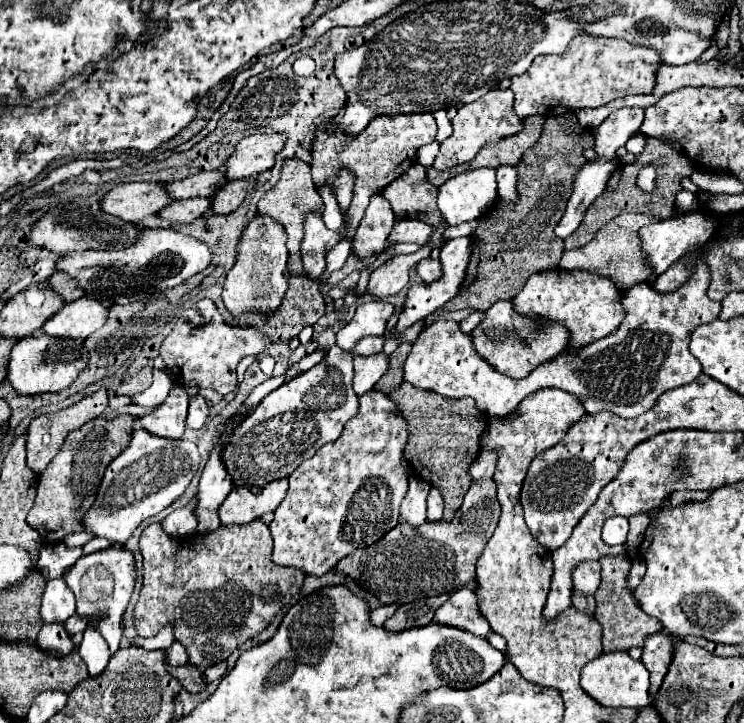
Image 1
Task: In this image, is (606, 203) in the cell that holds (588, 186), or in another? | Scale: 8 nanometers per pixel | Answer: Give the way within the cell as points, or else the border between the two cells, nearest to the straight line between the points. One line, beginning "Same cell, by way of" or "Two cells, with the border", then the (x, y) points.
Two cells, with the border (563, 240), (573, 235), (574, 231), (578, 229), (586, 211), (602, 195), (608, 184), (608, 179), (612, 177), (612, 173), (618, 169), (619, 165)

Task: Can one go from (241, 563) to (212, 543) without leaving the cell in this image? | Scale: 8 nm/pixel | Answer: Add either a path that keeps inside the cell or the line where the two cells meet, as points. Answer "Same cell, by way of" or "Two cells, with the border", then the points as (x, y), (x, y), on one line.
Same cell, by way of (240, 570), (221, 556)

